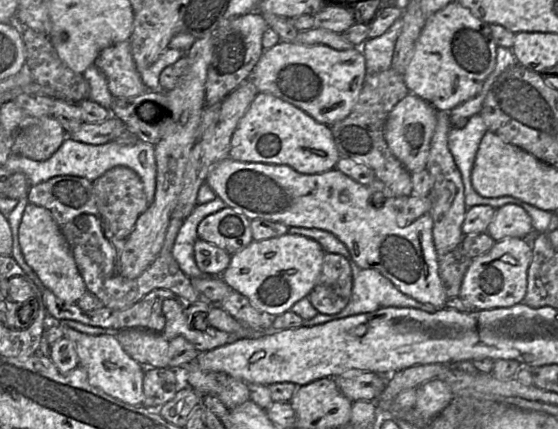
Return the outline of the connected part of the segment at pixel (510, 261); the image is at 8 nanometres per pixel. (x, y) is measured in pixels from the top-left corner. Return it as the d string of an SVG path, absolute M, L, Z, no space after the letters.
M506 238L495 242L489 252L472 259L463 278L459 298L474 310L505 308L523 303L531 261L532 245L528 239Z

